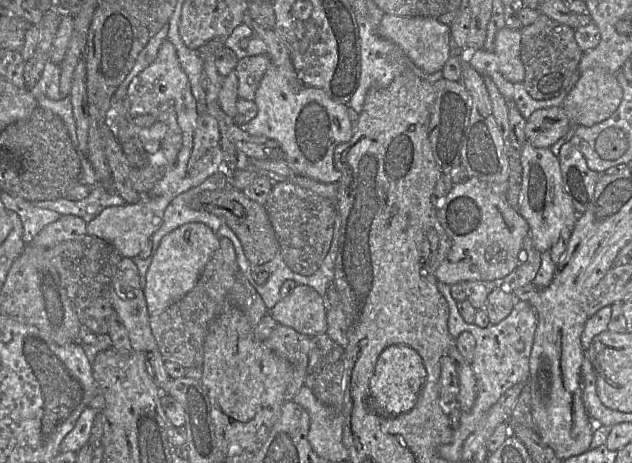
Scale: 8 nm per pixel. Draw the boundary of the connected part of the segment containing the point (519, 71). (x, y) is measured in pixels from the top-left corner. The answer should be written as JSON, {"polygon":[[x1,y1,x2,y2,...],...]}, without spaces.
{"polygon":[[504,26,497,32,493,52,498,58,501,74,512,83,523,82,525,78,520,48,521,30]]}

